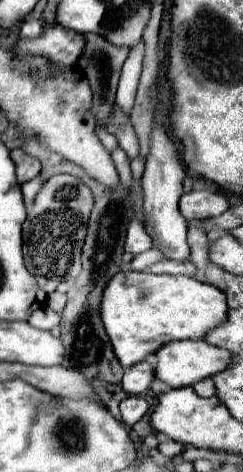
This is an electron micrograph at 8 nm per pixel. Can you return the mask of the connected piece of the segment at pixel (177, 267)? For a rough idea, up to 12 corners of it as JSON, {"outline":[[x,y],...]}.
{"outline":[[164,260],[150,268],[156,274],[194,276],[192,262]]}

